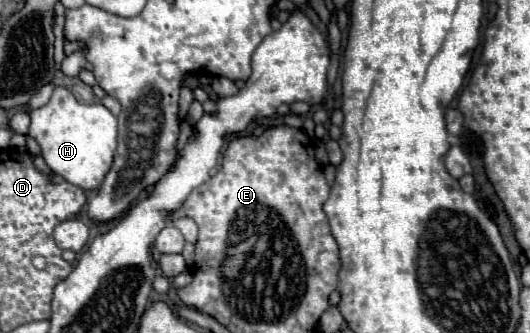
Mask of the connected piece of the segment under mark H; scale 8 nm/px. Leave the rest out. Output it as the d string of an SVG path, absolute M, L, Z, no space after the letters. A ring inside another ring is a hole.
M55 87L49 103L31 111L27 135L39 143L41 155L53 173L85 191L91 191L101 185L113 165L117 149L117 119L101 103L79 103L71 91L65 87Z

